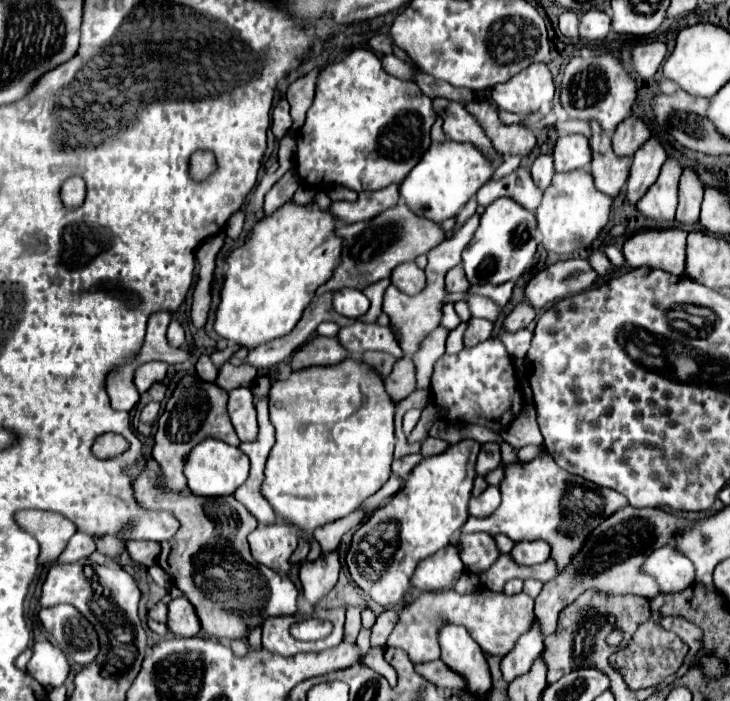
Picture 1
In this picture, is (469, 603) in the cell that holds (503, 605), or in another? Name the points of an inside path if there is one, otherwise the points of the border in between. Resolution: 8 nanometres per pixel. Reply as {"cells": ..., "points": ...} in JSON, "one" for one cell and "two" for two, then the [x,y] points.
{"cells":"one","points":[[485,597]]}

